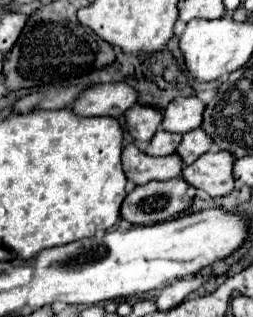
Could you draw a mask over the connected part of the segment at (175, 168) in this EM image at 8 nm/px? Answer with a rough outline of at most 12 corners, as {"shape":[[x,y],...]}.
{"shape":[[126,144],[122,164],[128,180],[146,184],[180,176],[174,152],[154,158]]}

